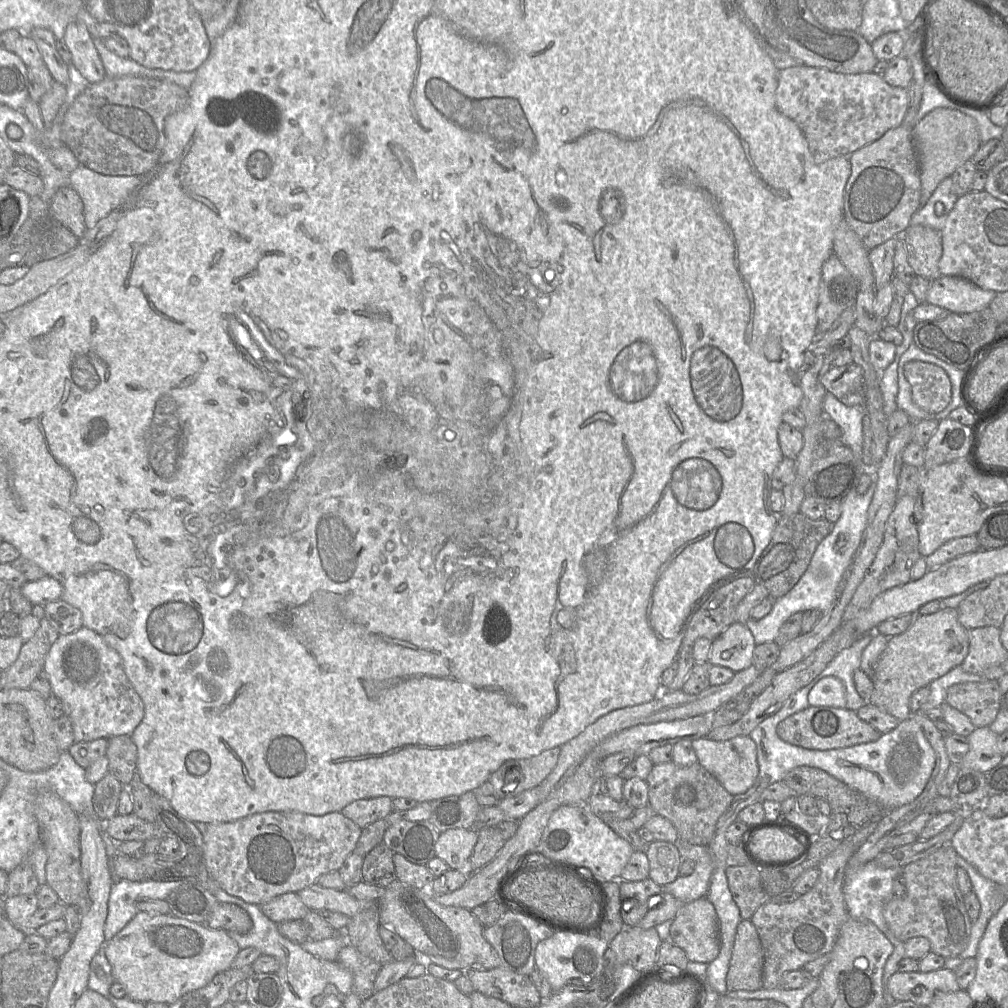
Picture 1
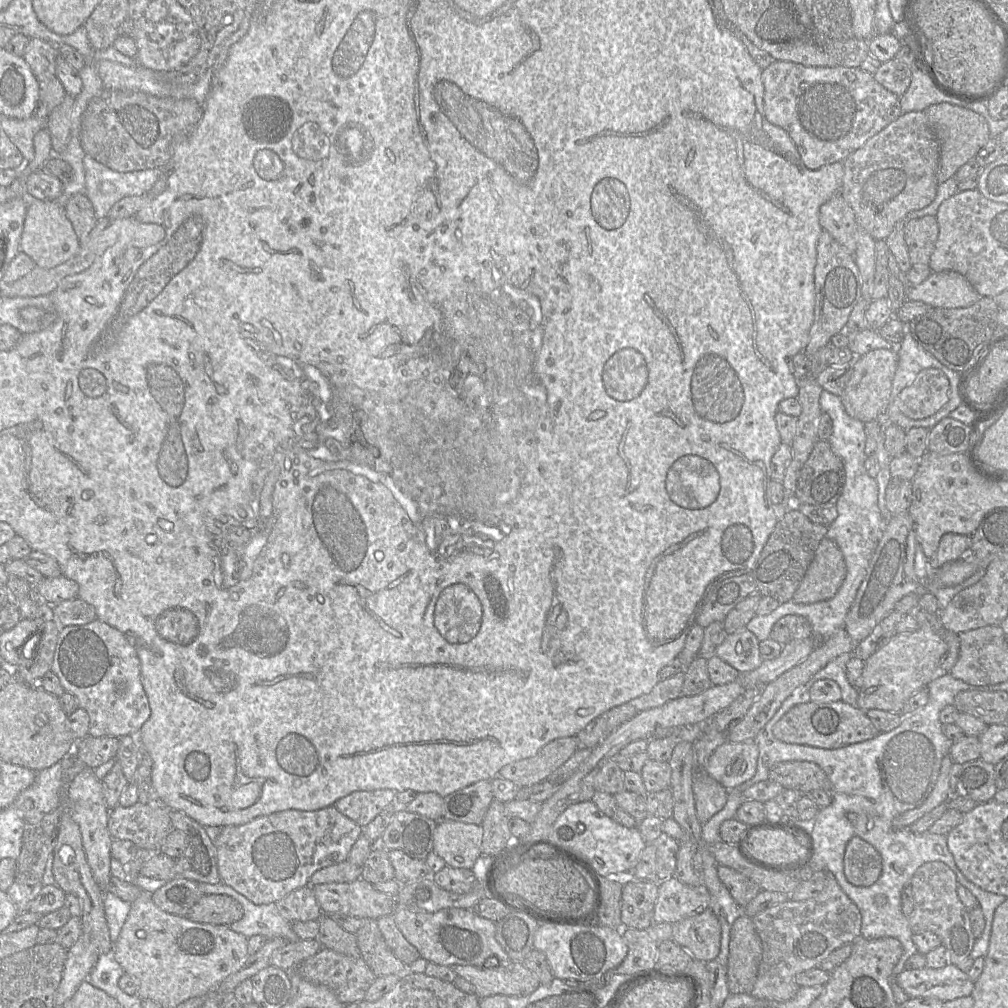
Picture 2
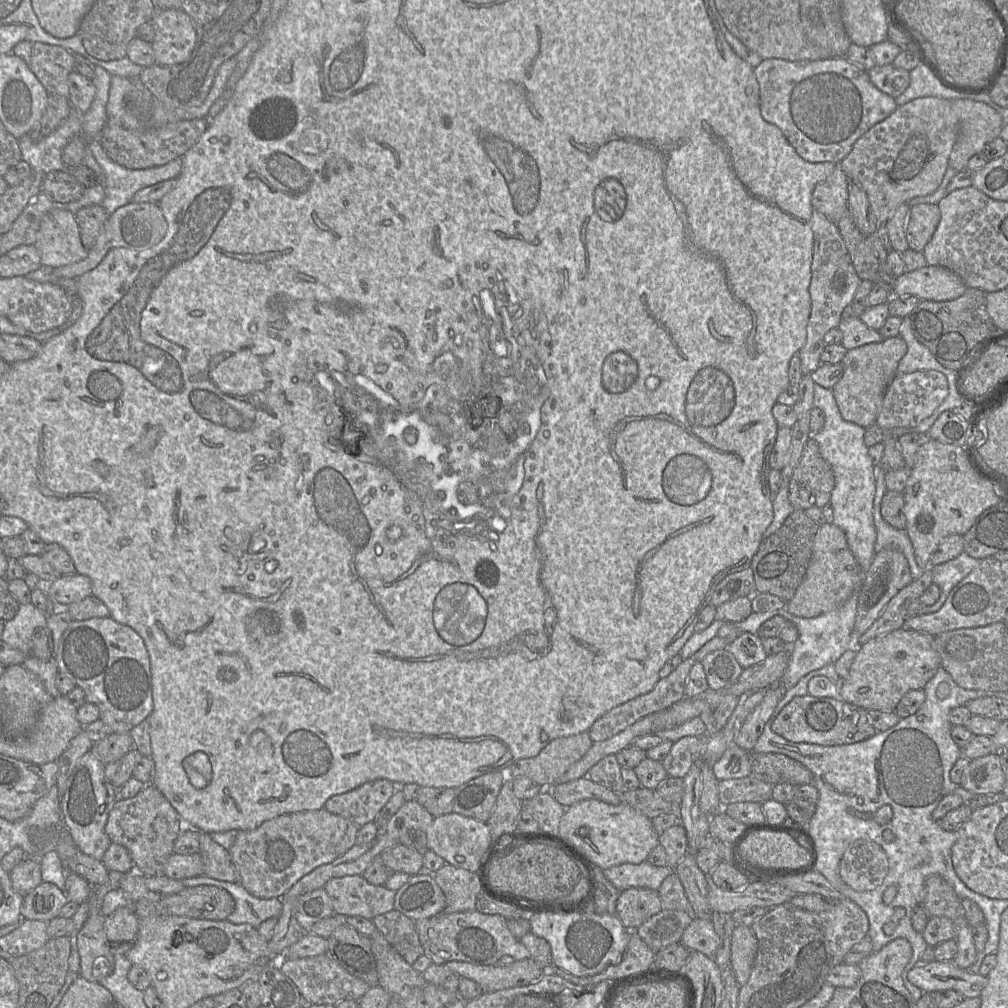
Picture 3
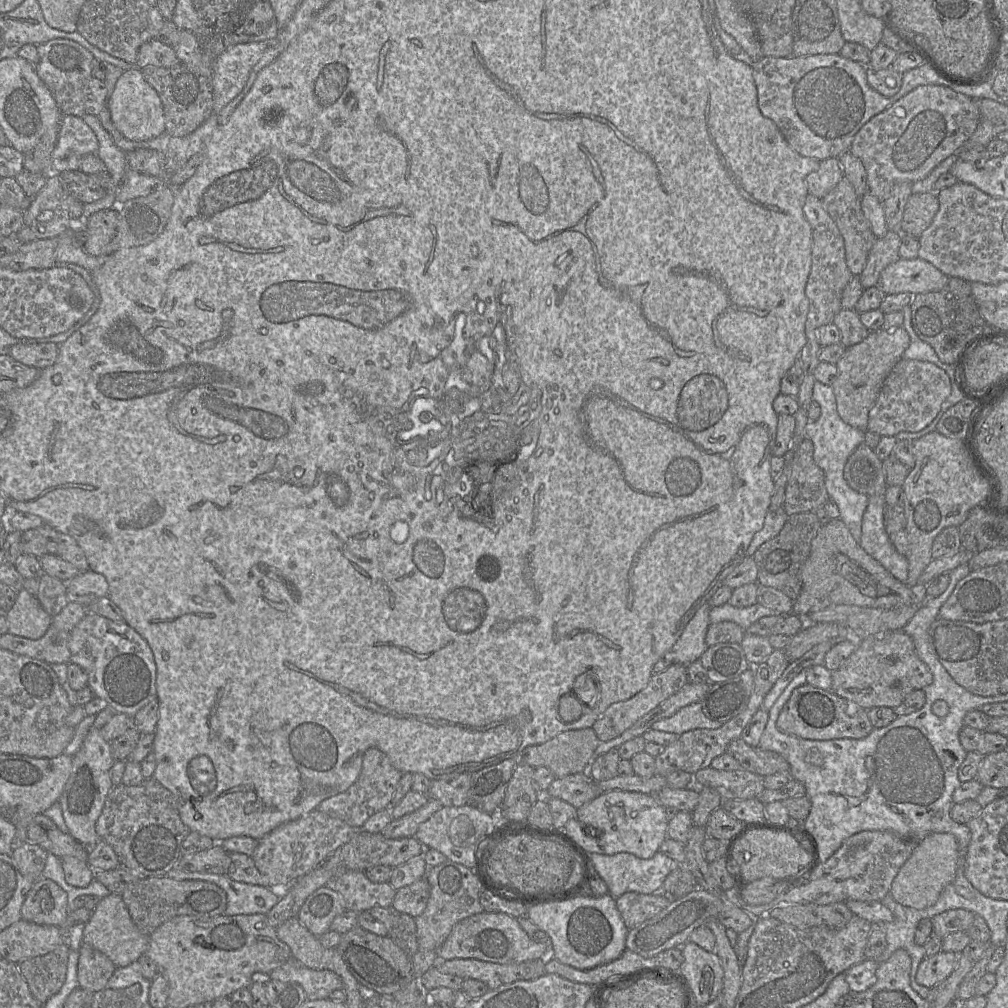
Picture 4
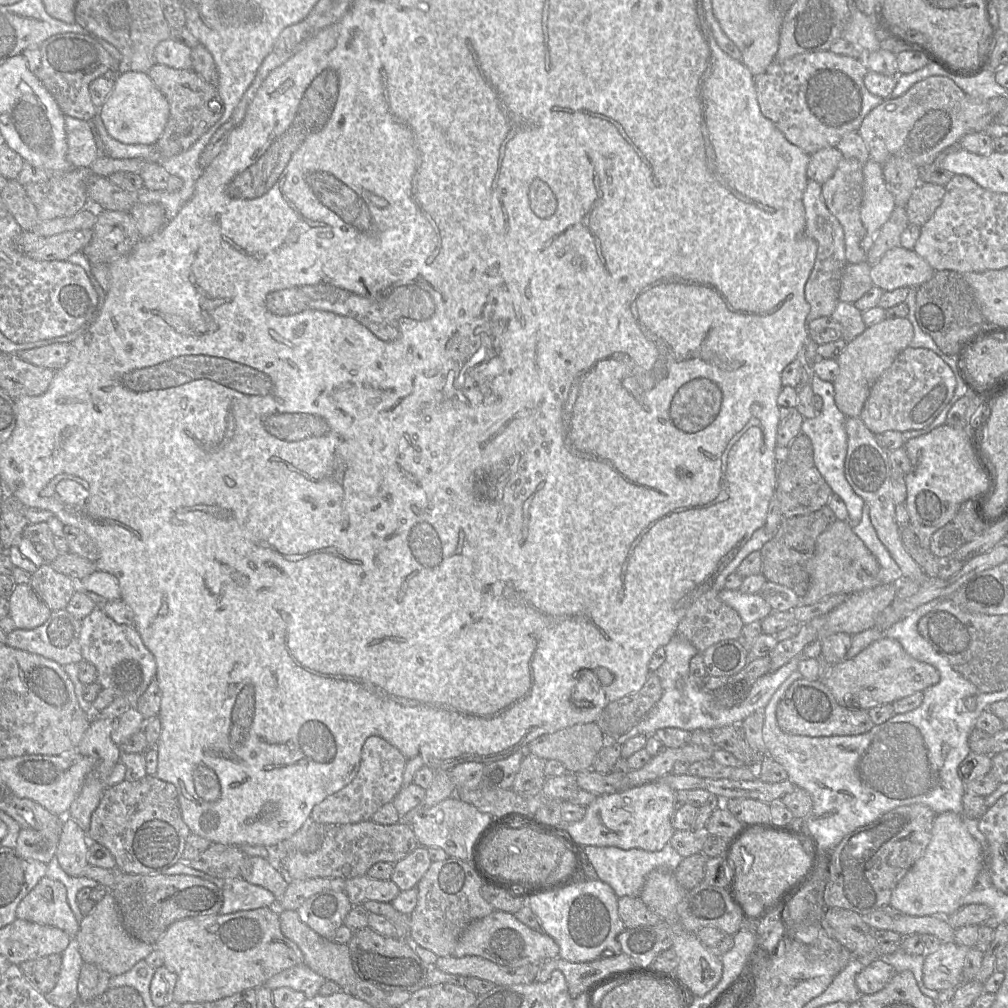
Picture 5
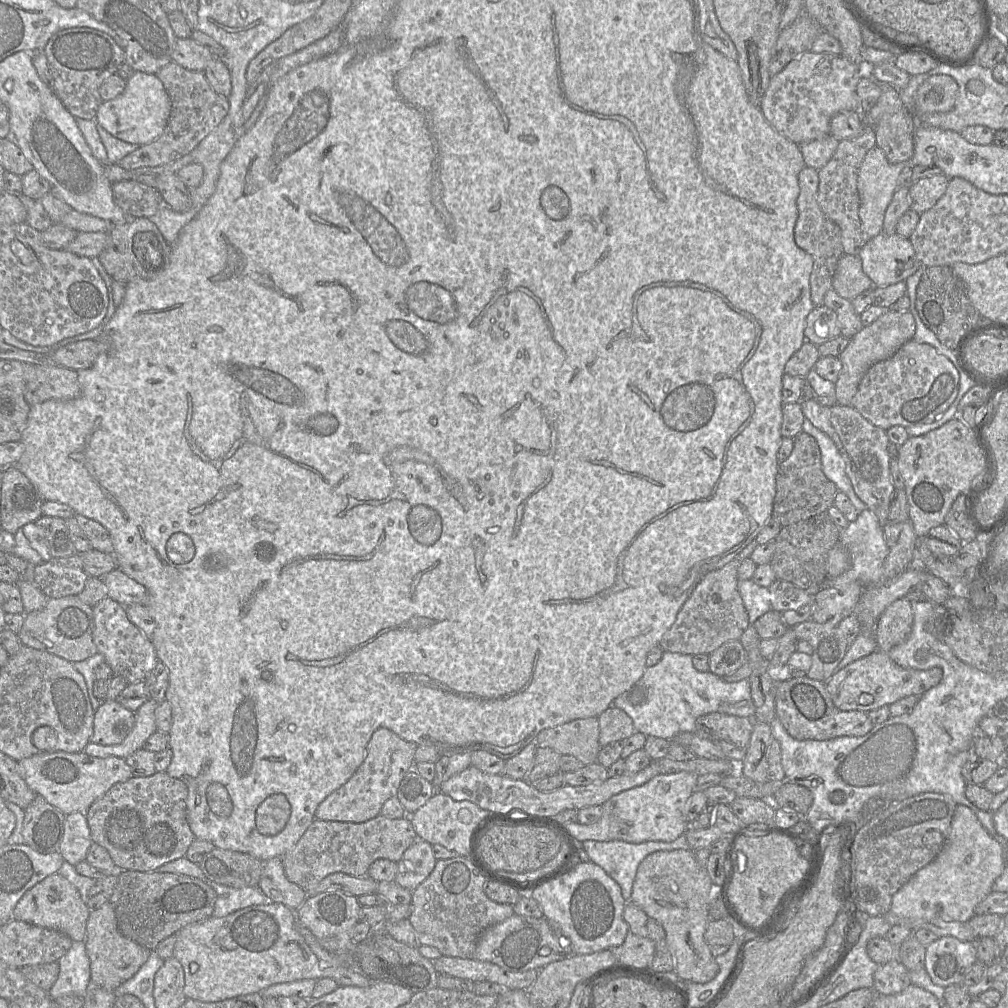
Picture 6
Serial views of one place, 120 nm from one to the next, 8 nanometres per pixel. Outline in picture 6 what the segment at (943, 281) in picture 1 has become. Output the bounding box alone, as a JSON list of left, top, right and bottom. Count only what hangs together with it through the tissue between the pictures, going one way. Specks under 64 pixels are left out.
[858,232,922,287]

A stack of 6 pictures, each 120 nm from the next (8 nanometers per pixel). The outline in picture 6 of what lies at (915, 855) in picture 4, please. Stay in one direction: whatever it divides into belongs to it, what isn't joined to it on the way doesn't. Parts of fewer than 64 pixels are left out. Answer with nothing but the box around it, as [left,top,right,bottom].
[890,804,1005,922]

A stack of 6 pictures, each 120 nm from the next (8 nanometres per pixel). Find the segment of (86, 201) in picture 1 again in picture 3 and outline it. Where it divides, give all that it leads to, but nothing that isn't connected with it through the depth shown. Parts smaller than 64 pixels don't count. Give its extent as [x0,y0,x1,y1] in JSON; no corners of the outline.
[88,140,182,213]

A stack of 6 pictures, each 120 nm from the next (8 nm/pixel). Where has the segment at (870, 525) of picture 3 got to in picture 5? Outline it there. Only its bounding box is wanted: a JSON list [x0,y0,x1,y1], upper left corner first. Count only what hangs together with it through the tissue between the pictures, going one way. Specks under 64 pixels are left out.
[801,371,864,528]

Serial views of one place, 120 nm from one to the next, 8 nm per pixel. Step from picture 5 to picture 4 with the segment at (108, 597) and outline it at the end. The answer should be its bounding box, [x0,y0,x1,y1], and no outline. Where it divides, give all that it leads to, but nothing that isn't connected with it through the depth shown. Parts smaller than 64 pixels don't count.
[65,569,109,606]

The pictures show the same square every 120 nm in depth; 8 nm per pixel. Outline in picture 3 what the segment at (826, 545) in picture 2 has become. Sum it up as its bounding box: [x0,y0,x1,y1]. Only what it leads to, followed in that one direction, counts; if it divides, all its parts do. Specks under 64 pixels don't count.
[785,523,861,617]

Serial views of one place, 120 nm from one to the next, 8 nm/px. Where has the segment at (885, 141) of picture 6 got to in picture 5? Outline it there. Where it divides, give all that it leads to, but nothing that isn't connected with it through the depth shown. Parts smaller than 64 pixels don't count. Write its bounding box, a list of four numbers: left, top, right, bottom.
[882,156,920,207]

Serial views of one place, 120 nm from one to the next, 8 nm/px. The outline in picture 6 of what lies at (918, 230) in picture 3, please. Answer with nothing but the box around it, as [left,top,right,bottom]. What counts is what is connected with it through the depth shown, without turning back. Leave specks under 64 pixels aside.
[909,174,949,214]

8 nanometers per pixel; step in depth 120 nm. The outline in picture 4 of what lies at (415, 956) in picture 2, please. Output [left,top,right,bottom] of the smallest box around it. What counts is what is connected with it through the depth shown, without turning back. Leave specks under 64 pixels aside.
[368,905,419,957]

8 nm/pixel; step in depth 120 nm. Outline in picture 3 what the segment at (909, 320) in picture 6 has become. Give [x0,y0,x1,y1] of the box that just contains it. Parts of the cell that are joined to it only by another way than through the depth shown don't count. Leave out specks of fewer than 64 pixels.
[832,335,907,428]

